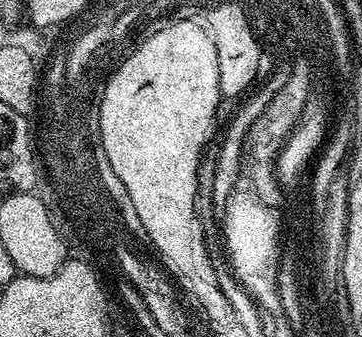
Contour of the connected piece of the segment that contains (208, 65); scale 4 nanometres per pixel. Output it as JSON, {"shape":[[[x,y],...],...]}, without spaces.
{"shape":[[[172,20],[160,32],[154,32],[154,36],[137,45],[113,71],[105,84],[100,106],[102,148],[109,158],[110,167],[116,170],[125,185],[134,212],[138,212],[142,227],[148,233],[147,241],[160,253],[165,268],[174,277],[181,278],[192,289],[193,295],[201,294],[205,304],[215,306],[224,299],[224,293],[208,259],[204,226],[196,215],[196,170],[205,147],[213,141],[212,129],[216,126],[216,109],[220,102],[218,52],[214,38],[198,24]]]}

